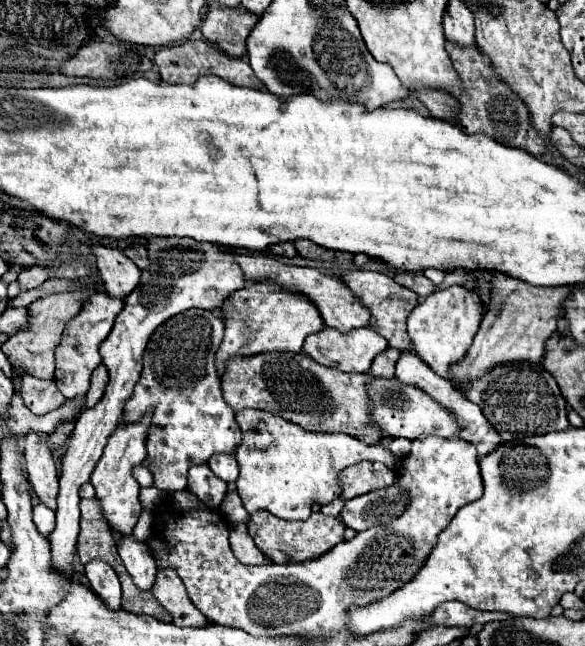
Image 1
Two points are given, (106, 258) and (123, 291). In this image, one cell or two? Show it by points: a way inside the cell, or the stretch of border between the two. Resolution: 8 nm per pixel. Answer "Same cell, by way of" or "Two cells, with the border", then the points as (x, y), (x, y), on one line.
Same cell, by way of (127, 285)

